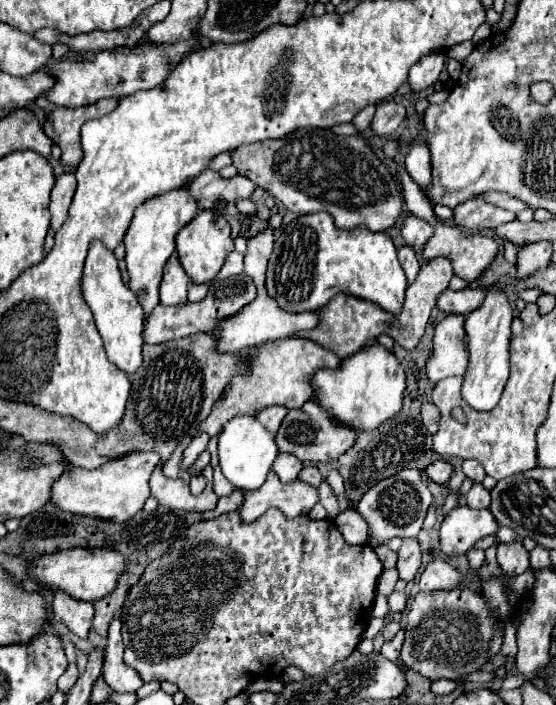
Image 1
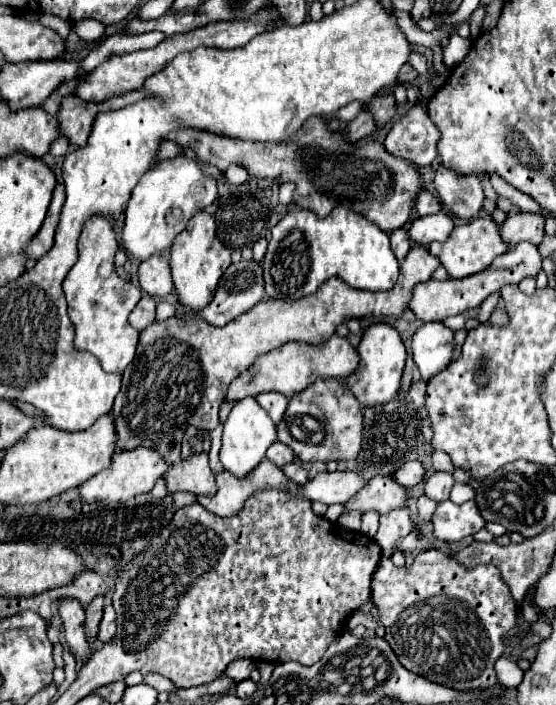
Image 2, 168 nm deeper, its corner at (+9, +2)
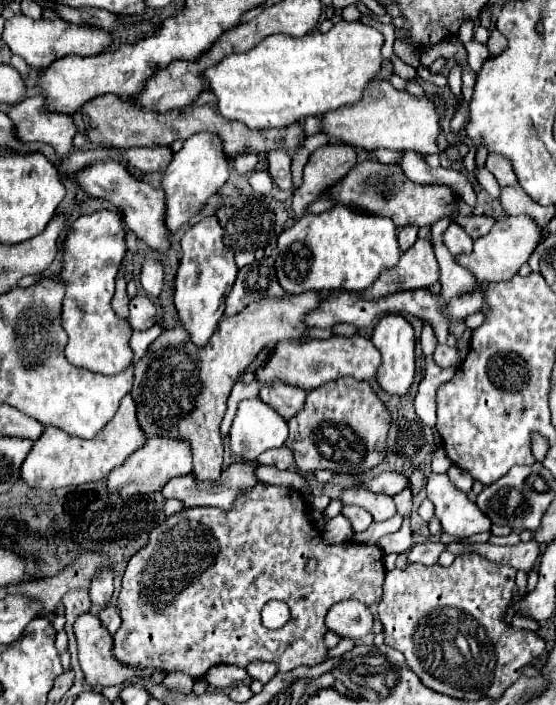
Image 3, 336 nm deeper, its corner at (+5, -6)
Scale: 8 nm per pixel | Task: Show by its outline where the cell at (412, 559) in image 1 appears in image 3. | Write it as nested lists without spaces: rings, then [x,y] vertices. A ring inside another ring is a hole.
[[[405,489],[403,493],[397,493],[393,499],[395,499],[395,505],[397,505],[397,515],[401,515],[403,519],[409,519],[411,511],[413,511],[411,489]]]

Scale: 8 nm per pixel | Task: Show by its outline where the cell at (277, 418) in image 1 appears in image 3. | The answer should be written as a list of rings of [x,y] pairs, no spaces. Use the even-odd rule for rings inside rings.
[[[265,385],[259,391],[259,399],[265,401],[269,407],[273,407],[285,421],[289,421],[305,403],[305,391],[287,387],[287,385]]]

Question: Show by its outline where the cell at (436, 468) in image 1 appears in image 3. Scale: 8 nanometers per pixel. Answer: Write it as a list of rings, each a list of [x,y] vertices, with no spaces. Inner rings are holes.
[[[381,473],[381,475],[373,477],[373,479],[365,477],[361,481],[361,485],[365,485],[371,491],[379,491],[379,493],[395,497],[397,493],[407,489],[411,483],[409,483],[409,477],[405,477],[403,473]]]

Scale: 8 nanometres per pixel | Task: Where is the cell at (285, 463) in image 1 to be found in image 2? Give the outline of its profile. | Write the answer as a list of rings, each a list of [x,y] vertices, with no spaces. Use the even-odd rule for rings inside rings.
[[[275,441],[275,443],[267,449],[267,459],[273,461],[277,467],[283,467],[283,465],[287,465],[287,463],[293,463],[295,455],[293,455],[293,451],[291,451],[287,445]]]

